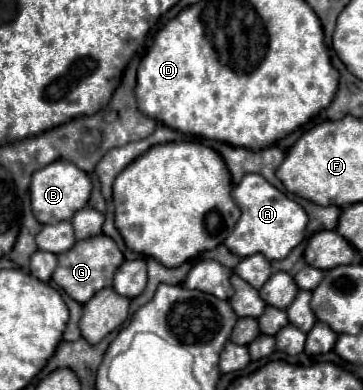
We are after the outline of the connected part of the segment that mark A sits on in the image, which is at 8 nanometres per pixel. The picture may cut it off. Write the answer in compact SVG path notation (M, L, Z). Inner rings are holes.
M246 175L234 189L232 197L236 205L240 207L242 215L230 233L230 237L224 241L224 245L238 257L248 257L254 253L262 253L268 261L284 259L302 239L308 225L308 215L296 201L288 199L282 191L272 187L262 175Z

